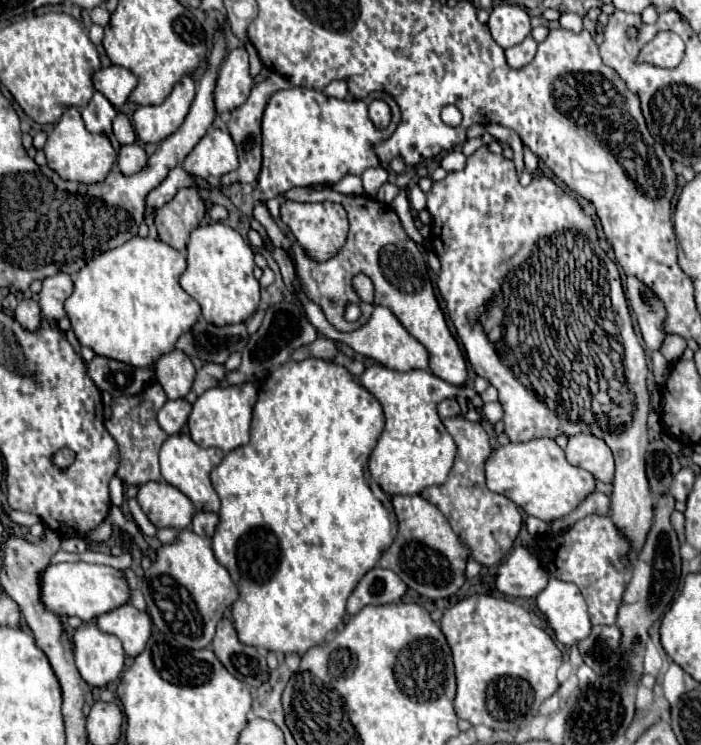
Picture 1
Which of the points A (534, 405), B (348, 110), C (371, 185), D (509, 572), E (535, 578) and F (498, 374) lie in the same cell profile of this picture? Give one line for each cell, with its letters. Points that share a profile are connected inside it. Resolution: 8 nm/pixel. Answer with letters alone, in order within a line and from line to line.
A F
B
C
D E

